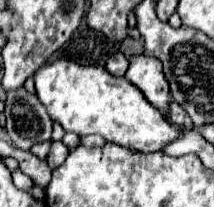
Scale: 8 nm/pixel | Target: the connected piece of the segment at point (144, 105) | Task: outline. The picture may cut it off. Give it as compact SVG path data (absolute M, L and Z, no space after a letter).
M56 60L44 64L36 74L36 96L48 108L54 122L66 132L78 136L100 134L108 142L138 152L156 152L178 138L184 130L172 126L164 116L142 98L140 90L126 78L108 74L102 66L82 66L70 60Z

